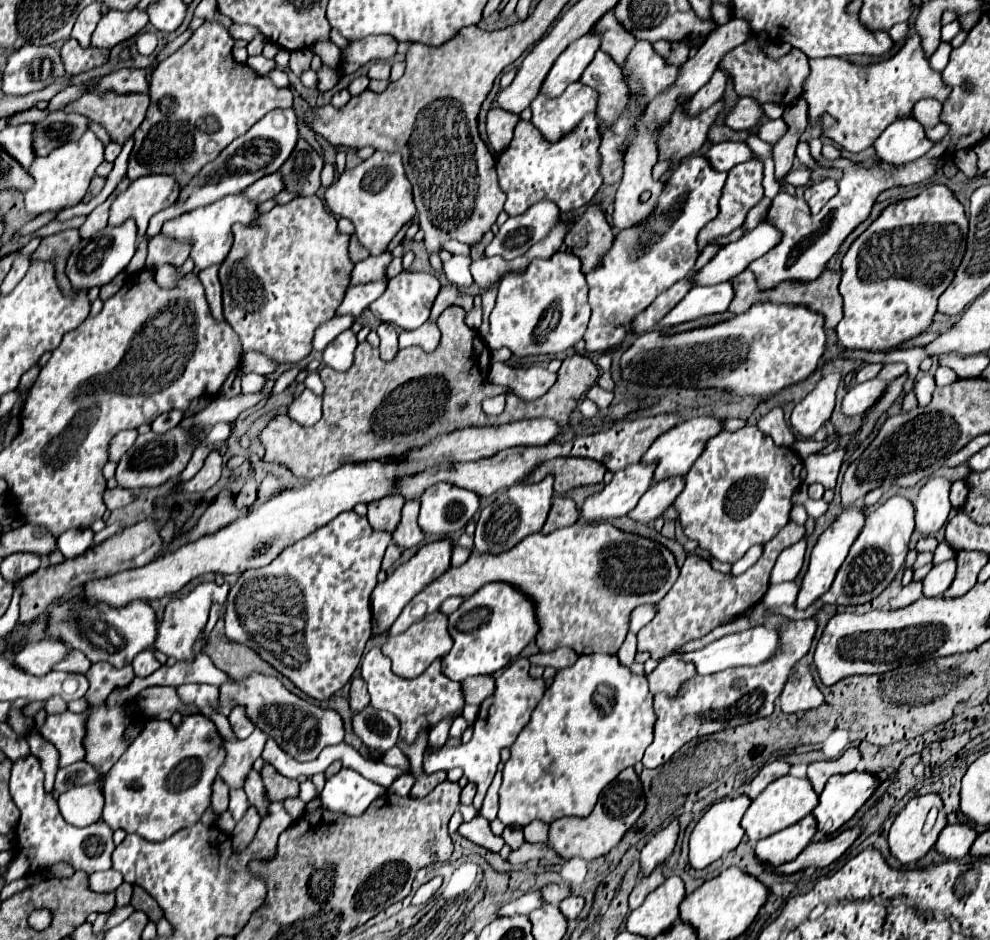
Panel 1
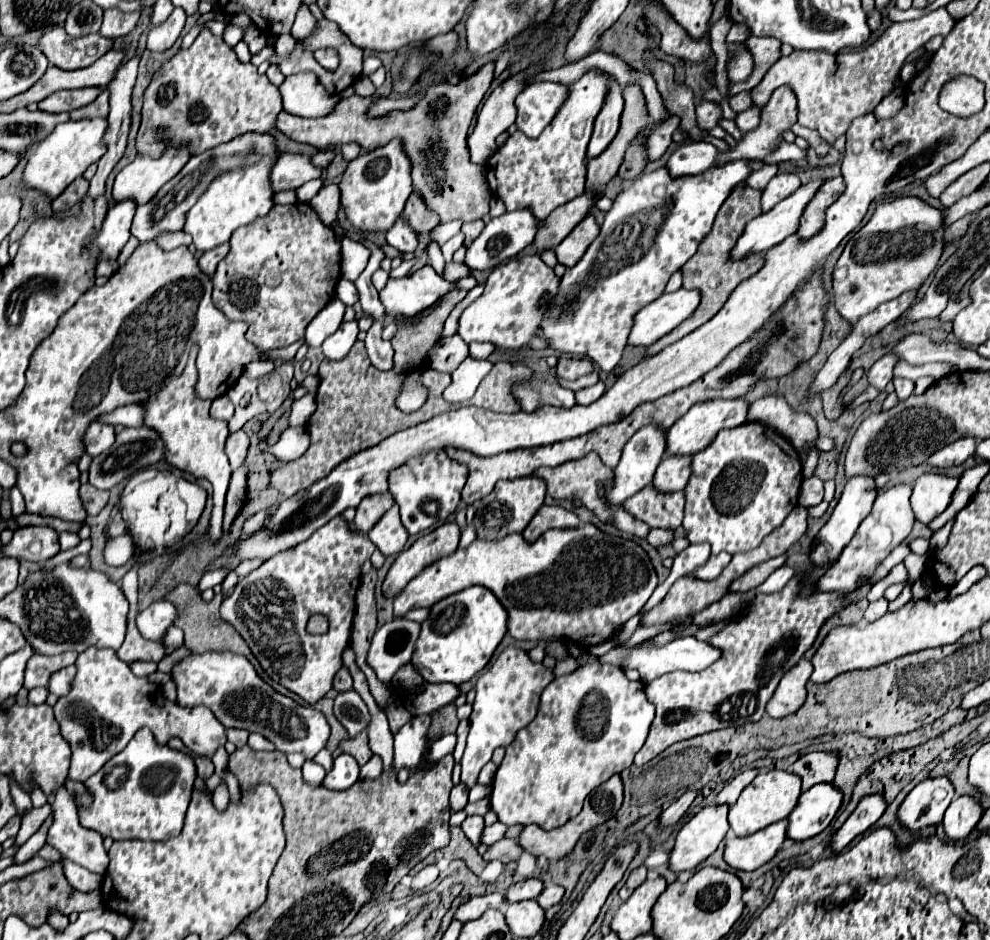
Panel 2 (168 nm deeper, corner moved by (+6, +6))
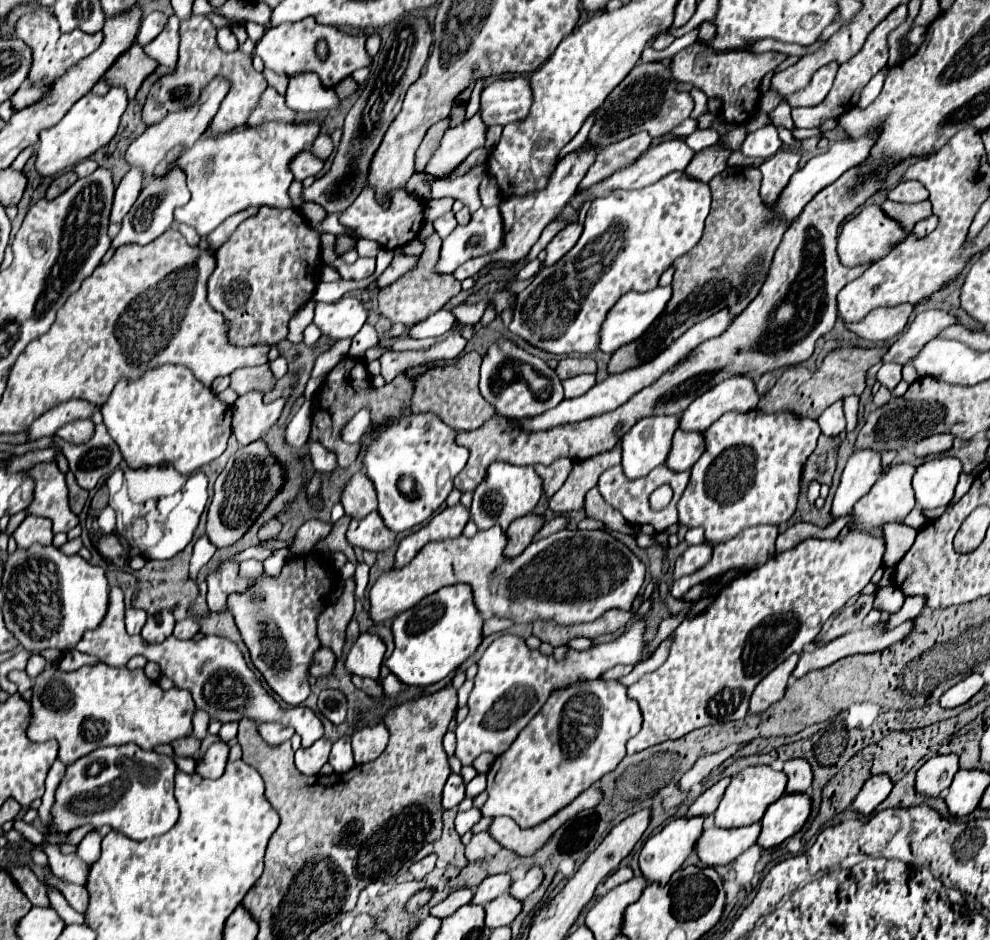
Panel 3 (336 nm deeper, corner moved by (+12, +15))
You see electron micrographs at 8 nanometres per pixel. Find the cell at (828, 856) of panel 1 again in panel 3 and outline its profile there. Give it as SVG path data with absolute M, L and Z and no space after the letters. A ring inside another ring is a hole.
M880 774L880 776L872 776L868 780L868 784L864 784L864 788L860 790L858 798L854 800L854 810L858 810L860 814L868 816L872 814L872 810L884 802L892 790L892 780L886 776L886 774Z

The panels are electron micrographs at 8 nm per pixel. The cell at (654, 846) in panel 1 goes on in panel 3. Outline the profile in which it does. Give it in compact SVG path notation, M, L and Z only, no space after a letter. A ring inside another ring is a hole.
M732 744L732 746L720 750L720 752L712 754L712 756L704 756L704 758L696 760L696 764L680 778L680 788L682 788L682 790L694 788L694 786L696 786L698 782L702 782L714 768L718 768L722 762L726 762L728 758L732 758L740 748L744 748L744 744L738 744L738 746Z

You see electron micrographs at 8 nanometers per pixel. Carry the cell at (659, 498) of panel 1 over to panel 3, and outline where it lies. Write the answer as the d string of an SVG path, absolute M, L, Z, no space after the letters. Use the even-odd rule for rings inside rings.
M678 430L672 440L672 450L668 454L666 466L670 470L682 472L690 470L704 452L704 434L702 432L684 432Z

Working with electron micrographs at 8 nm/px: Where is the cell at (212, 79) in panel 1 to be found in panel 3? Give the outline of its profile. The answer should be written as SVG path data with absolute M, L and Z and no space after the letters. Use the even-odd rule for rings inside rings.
M190 16L188 20L180 22L180 58L178 58L178 68L174 70L174 74L160 78L146 100L144 106L144 122L156 124L160 122L170 110L182 110L186 108L188 102L194 102L200 96L200 90L218 74L226 76L232 84L232 90L228 92L228 96L224 98L224 102L220 104L218 114L214 116L212 124L210 124L210 132L212 136L230 132L240 128L246 118L250 116L250 112L254 110L254 106L258 104L262 92L266 90L266 80L260 72L254 70L252 66L252 56L242 54L240 50L232 52L232 54L224 54L218 44L216 44L216 28L212 26L212 22L206 16Z

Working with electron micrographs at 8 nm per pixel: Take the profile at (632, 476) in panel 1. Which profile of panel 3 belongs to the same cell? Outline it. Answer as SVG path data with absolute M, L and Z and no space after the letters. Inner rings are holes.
M650 416L650 418L642 418L638 420L630 432L624 434L622 438L622 466L624 466L624 474L630 480L642 478L648 472L652 472L656 466L664 464L672 446L672 436L678 430L680 424L680 416Z

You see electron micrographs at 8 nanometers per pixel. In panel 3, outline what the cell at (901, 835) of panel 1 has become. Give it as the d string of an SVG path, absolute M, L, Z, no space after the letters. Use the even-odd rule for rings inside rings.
M938 754L918 770L916 790L924 796L940 796L942 792L946 792L956 772L958 772L958 756Z

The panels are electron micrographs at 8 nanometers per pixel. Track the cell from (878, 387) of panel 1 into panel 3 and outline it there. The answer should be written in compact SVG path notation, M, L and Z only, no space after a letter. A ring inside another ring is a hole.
M944 310L920 312L914 318L914 322L910 324L910 328L904 330L902 336L890 346L890 350L884 354L882 362L894 362L900 366L908 364L908 360L912 360L912 356L916 356L916 352L920 352L920 348L924 348L924 344L934 340L944 328L948 328L956 322L958 322L958 318Z

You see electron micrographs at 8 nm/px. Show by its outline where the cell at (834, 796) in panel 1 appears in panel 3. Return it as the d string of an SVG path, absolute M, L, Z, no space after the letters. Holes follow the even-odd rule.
M790 794L776 800L772 806L768 806L768 812L764 812L760 820L760 840L756 840L756 846L768 850L778 844L782 844L786 838L794 836L810 814L810 798L808 794Z

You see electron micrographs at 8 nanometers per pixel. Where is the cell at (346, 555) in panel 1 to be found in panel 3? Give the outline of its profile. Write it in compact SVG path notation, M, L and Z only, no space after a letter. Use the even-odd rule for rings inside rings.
M314 554L290 560L278 578L262 576L244 594L228 598L230 612L248 646L252 664L264 676L272 692L288 706L302 704L310 694L308 666L320 642L316 636L316 616L326 606L340 576Z

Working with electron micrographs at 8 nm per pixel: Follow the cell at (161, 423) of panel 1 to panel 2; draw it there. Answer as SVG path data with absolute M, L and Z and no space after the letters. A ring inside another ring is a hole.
M128 405L120 407L118 411L98 419L100 423L112 423L112 425L124 425L124 427L144 427L146 409L142 405Z

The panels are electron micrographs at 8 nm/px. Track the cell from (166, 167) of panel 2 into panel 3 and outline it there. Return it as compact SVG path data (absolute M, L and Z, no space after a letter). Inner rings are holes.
M216 76L208 86L204 86L204 90L200 92L200 98L196 100L196 104L180 110L180 112L174 112L174 114L168 114L164 120L160 120L158 124L152 124L146 128L146 132L142 136L138 136L128 152L126 152L126 160L132 164L132 166L140 166L144 170L144 176L150 180L152 178L152 172L154 168L158 166L158 162L178 144L184 144L186 148L190 148L208 128L208 124L212 122L212 116L216 116L218 108L220 108L220 102L224 100L224 96L228 94L228 80L224 76Z

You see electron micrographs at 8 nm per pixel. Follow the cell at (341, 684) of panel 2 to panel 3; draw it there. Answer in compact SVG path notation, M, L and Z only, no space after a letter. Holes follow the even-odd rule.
M318 648L316 650L316 656L312 658L312 664L310 664L310 674L314 678L318 676L324 676L324 674L330 674L332 668L334 668L334 652L330 648Z

